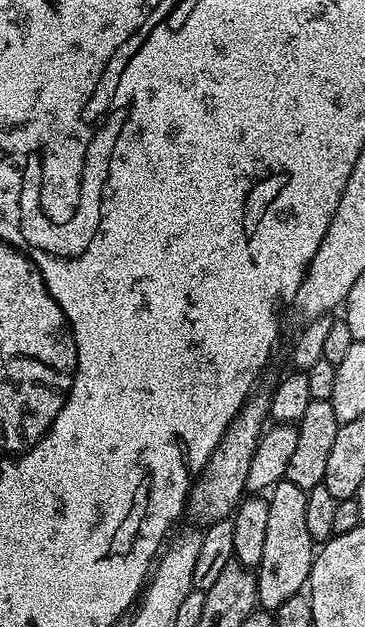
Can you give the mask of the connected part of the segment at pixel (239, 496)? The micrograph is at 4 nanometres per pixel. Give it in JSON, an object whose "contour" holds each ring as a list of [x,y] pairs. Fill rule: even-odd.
{"contour":[[[252,394],[237,413],[237,417],[233,417],[233,421],[229,425],[229,429],[225,429],[217,449],[213,449],[209,461],[191,484],[189,515],[191,511],[192,517],[200,519],[203,525],[228,518],[239,506],[247,491],[249,465],[253,462],[253,453],[257,449],[259,439],[268,426],[271,409],[270,394],[259,394]]]}

